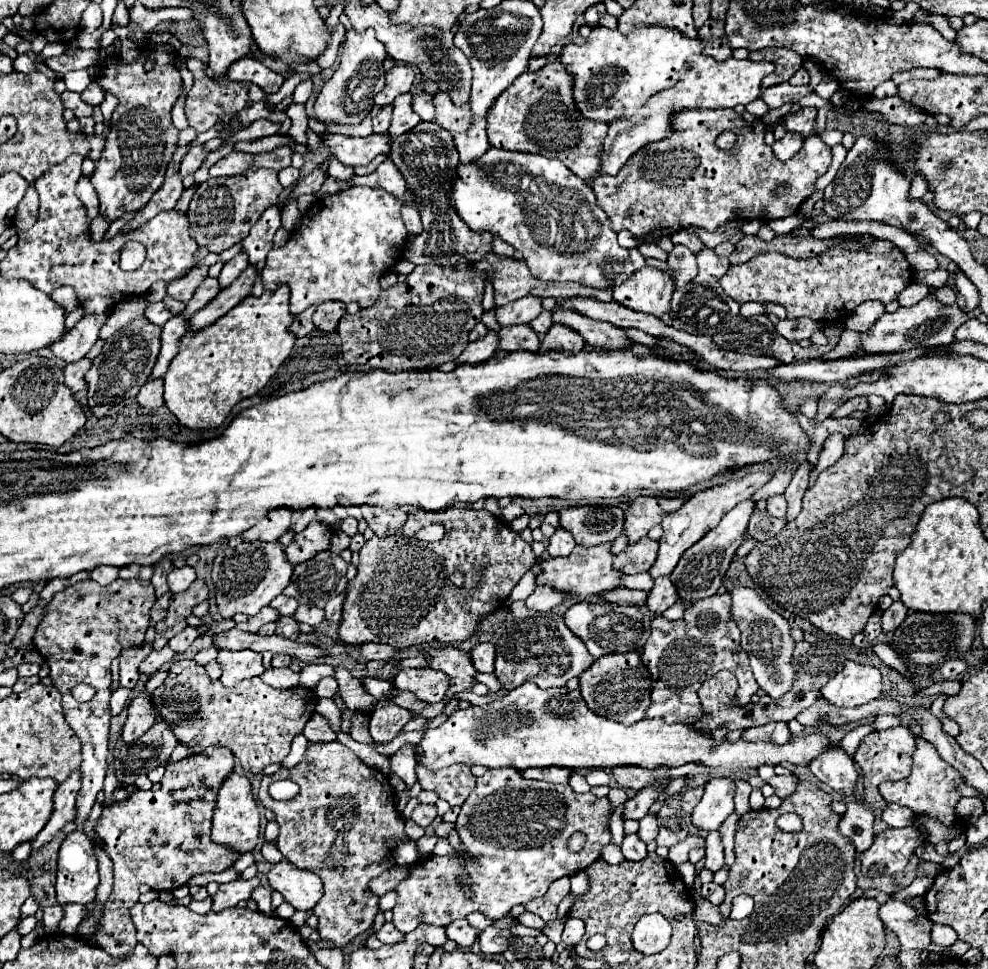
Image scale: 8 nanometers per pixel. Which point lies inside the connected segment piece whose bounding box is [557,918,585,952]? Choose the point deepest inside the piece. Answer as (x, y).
(574, 928)

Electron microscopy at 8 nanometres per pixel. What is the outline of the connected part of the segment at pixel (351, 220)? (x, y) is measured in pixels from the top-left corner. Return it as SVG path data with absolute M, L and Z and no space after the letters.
M353 186L317 200L315 206L303 216L299 228L291 234L287 244L267 254L267 264L261 272L263 288L275 290L277 286L287 284L291 288L293 314L299 314L307 306L321 304L325 300L341 300L345 304L359 302L363 308L373 306L381 292L379 278L393 268L405 245L405 224L399 210L401 204L395 200L393 194L369 186Z

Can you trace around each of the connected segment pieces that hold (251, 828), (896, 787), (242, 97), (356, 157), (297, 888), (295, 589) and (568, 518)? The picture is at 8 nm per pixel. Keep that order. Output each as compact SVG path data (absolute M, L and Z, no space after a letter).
M237 772L229 774L219 790L219 798L213 810L213 828L211 828L211 838L219 844L229 846L231 850L237 852L247 852L257 846L259 838L259 808L251 792L251 782L247 776L241 776Z
M915 738L915 752L913 752L913 766L911 766L911 774L903 780L897 782L883 782L879 786L881 796L887 802L897 802L901 806L911 808L915 814L929 814L937 820L941 820L943 824L949 826L949 840L955 838L961 830L965 830L965 824L959 824L959 818L955 814L955 804L959 802L959 794L955 790L957 784L961 784L963 778L945 762L939 758L935 746L931 742L927 742L925 738Z
M186 58L186 65L193 74L193 88L185 100L185 116L189 126L193 126L197 132L205 132L217 124L217 120L225 120L223 134L229 130L229 120L245 106L251 104L247 96L247 84L227 84L227 86L217 86L215 82L206 75L207 63L203 63L195 58Z
M323 134L323 142L331 148L333 156L345 166L367 166L377 154L389 154L391 140L387 134L371 134L367 138L343 136L343 134Z
M287 860L273 864L267 878L271 888L281 892L295 910L311 910L321 898L321 878L311 870L293 866Z
M317 552L307 562L295 566L293 578L285 588L285 596L297 598L301 604L323 608L331 598L339 596L347 586L347 562L335 552Z
M567 506L559 510L559 524L561 528L573 534L577 544L595 546L601 542L615 540L623 532L625 516L623 516L623 508L619 506Z

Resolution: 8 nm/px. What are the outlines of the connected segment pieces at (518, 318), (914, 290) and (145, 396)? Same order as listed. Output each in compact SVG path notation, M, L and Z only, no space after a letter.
M525 296L525 298L517 300L517 302L499 306L497 308L497 322L501 326L509 326L509 324L529 324L541 312L543 312L541 298L537 298L537 296Z
M911 282L905 290L903 290L903 294L899 294L897 296L897 302L901 304L901 306L913 306L913 304L917 304L921 298L925 298L927 294L929 294L929 286L927 284L921 284L921 282Z
M163 378L145 382L137 394L137 402L145 408L161 406L163 404Z

